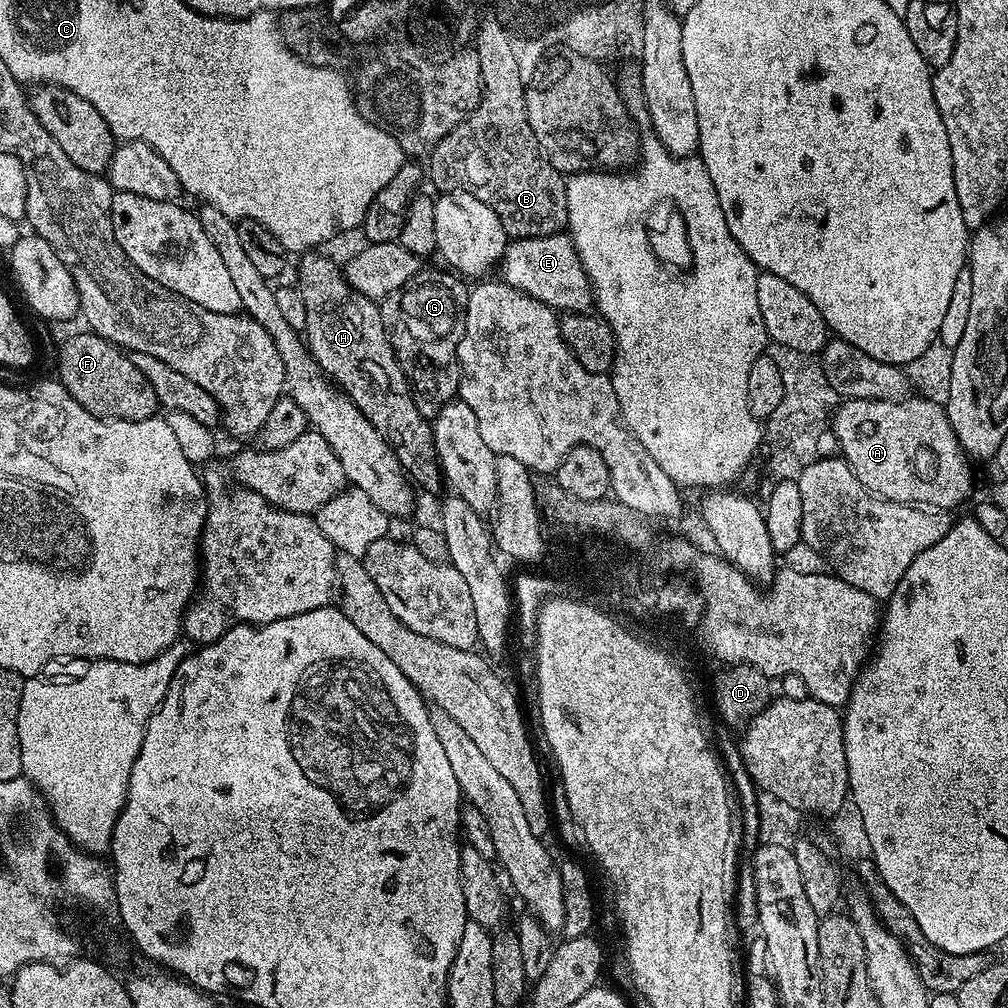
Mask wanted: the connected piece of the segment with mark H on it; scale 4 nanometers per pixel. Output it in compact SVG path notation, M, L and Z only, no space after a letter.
M309 250L299 257L300 269L296 272L295 283L302 294L302 302L306 306L306 326L303 335L309 352L320 367L321 373L344 395L351 398L354 406L362 410L362 414L386 438L386 442L394 450L398 462L404 467L411 483L417 489L425 488L428 492L436 492L442 488L440 462L436 457L436 443L432 437L432 426L429 417L418 410L416 398L404 376L402 366L390 346L390 338L384 329L382 314L377 301L366 298L366 294L358 294L344 279L341 265L322 257L316 250Z

